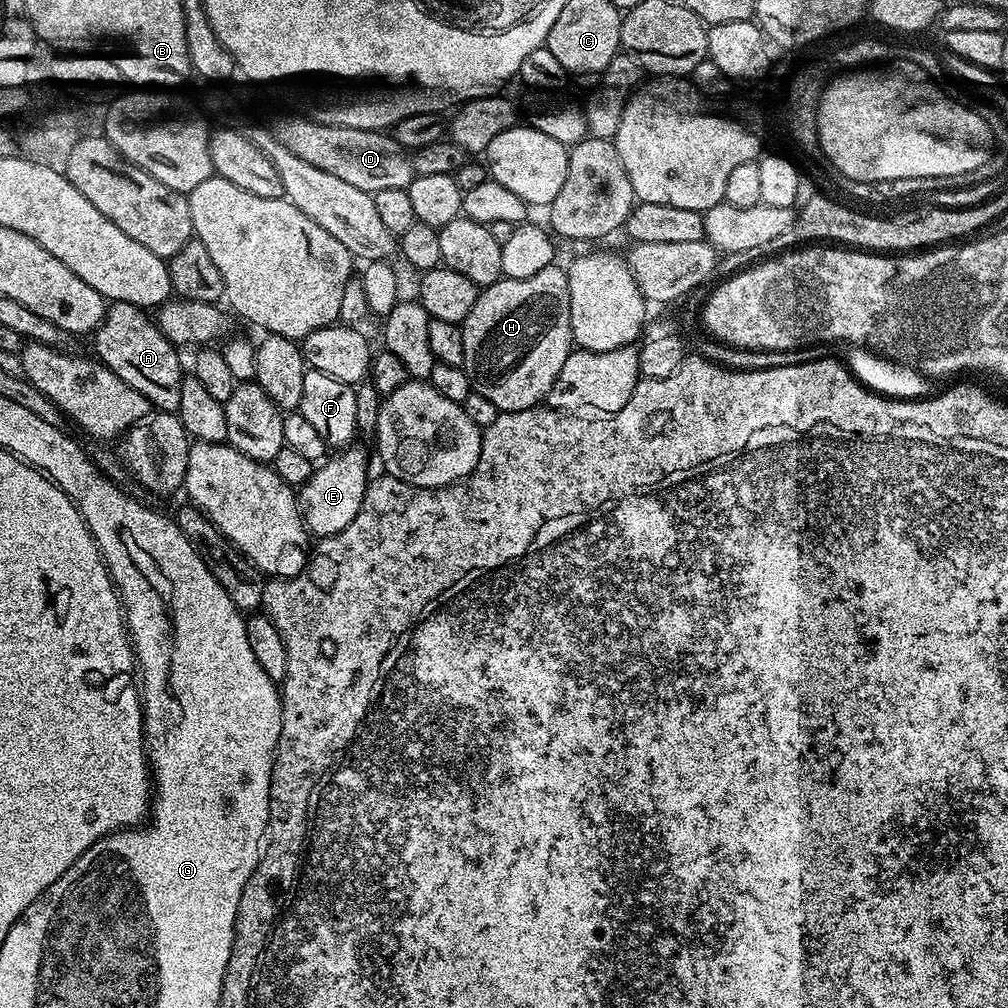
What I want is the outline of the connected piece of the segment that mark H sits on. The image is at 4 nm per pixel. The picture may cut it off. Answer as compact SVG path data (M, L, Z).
M553 262L546 266L546 270L538 270L538 274L530 278L501 278L487 285L477 295L474 306L470 306L470 314L466 314L464 323L460 325L460 333L464 351L462 367L472 379L476 394L489 399L499 413L521 412L537 407L547 397L566 358L574 351L567 271Z

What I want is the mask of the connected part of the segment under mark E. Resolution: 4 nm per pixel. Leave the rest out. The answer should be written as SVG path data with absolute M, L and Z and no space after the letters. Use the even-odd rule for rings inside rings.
M345 446L329 455L313 471L308 482L299 485L300 516L304 519L304 527L313 537L333 536L346 530L346 526L357 523L356 515L361 514L364 507L364 492L369 486L370 475L368 476L367 454L354 447Z

